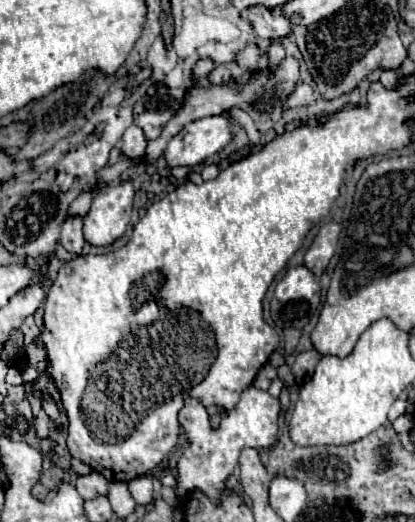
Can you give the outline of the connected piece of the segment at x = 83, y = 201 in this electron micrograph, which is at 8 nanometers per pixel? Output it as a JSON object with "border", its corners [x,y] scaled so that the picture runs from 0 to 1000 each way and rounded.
{"border":[[[200,368],[181,379],[181,387],[171,391],[166,398],[166,410],[186,410],[186,414],[205,414],[214,406],[214,395],[219,395],[219,383],[224,383],[224,368]]]}

